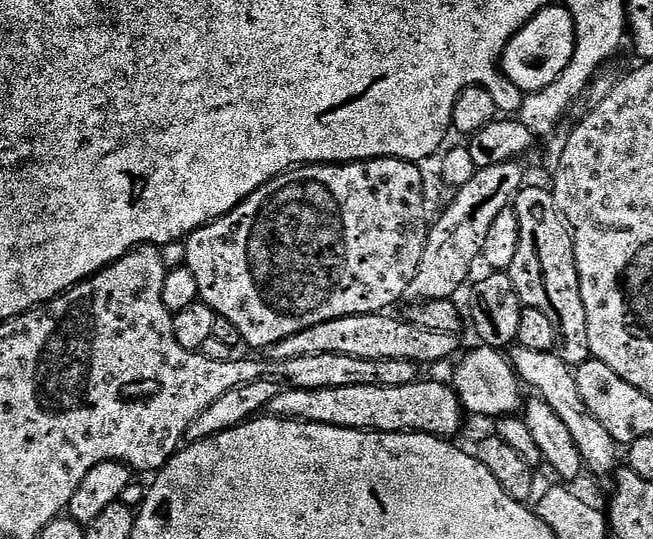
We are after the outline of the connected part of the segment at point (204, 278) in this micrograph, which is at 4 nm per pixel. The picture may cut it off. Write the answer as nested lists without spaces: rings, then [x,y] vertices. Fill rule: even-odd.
[[[405,160],[402,164],[380,164],[376,172],[384,172],[388,180],[364,180],[364,168],[353,168],[351,164],[305,164],[280,175],[278,179],[264,184],[254,194],[250,195],[232,212],[220,216],[217,220],[198,229],[187,237],[188,262],[187,267],[198,278],[200,300],[209,304],[219,317],[229,320],[240,331],[240,336],[252,348],[272,348],[283,340],[299,337],[302,330],[310,330],[310,326],[318,326],[318,322],[330,322],[330,318],[346,318],[354,314],[374,314],[384,312],[391,304],[405,299],[410,282],[422,262],[422,254],[426,250],[428,231],[434,223],[433,217],[428,217],[428,196],[424,191],[428,188],[428,180],[419,163]],[[352,180],[360,180],[360,200],[352,196]],[[352,204],[360,208],[360,212],[352,212]]]

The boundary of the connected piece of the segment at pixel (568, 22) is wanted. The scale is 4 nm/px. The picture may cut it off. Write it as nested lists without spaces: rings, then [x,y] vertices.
[[[549,6],[540,11],[506,46],[502,71],[520,91],[531,94],[550,86],[570,66],[576,49],[576,22],[567,6]]]

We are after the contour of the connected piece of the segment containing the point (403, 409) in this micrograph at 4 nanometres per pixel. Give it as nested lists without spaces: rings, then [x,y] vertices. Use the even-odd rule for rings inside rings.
[[[412,380],[409,384],[393,382],[390,386],[334,386],[330,390],[289,387],[280,391],[266,412],[285,420],[305,420],[307,424],[330,424],[339,428],[357,428],[363,432],[421,432],[441,438],[452,438],[463,426],[466,417],[466,409],[455,387],[448,385],[447,388],[440,380]]]

